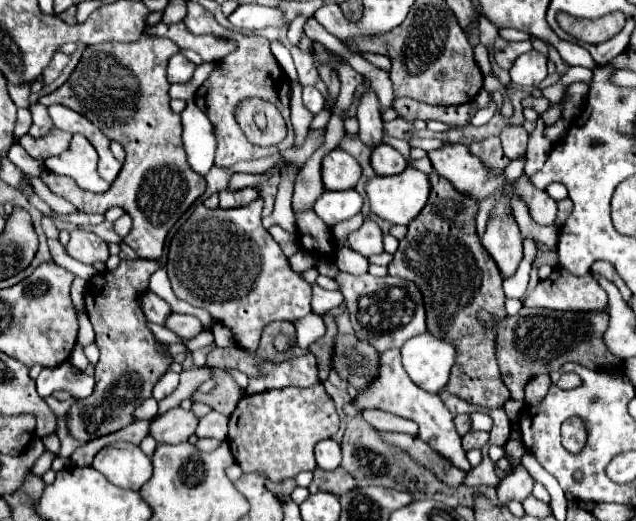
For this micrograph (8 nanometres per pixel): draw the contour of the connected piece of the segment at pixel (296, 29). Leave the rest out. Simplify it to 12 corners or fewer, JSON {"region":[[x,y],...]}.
{"region":[[297,16],[289,25],[287,37],[292,45],[303,38],[307,18]]}

